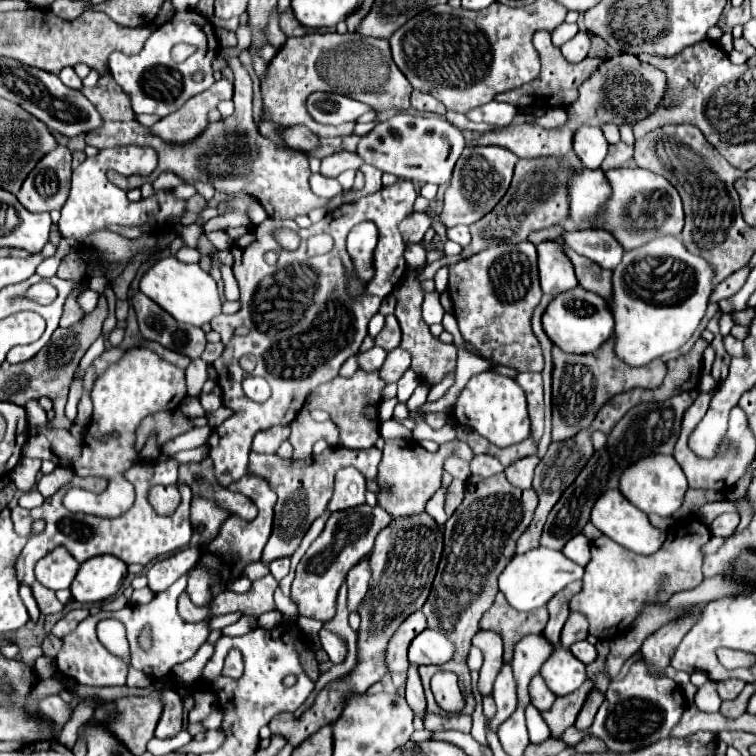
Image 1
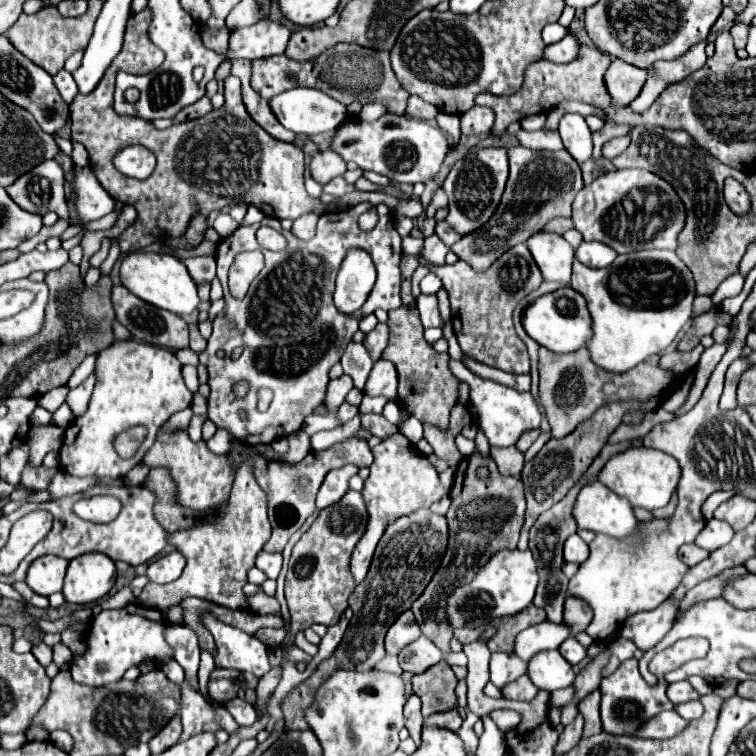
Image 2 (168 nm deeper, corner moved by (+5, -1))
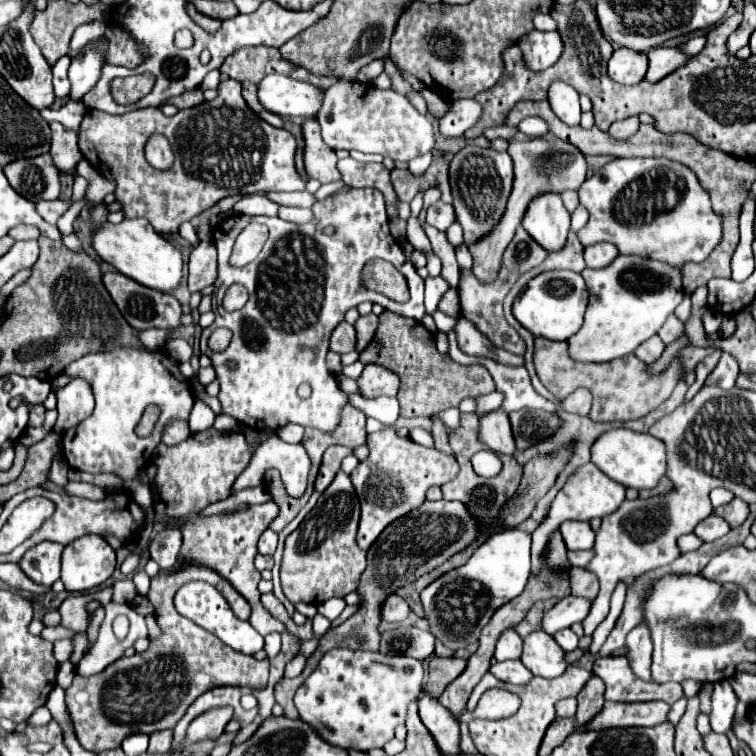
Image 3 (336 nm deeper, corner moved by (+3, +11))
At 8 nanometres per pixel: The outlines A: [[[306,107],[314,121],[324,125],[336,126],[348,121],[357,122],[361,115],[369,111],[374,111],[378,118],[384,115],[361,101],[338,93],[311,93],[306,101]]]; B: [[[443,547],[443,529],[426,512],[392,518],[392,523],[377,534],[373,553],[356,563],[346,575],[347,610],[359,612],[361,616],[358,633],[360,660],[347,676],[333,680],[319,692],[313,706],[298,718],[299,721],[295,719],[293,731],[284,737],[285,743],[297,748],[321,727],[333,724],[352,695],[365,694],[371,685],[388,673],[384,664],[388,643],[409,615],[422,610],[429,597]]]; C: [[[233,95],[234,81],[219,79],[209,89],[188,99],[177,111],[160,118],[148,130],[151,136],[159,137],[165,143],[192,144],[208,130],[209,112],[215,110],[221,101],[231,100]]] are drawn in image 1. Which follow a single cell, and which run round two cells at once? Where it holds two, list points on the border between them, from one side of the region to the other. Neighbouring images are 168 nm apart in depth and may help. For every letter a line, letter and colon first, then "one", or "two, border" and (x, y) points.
A: one
B: two, border (367, 557), (370, 579), (367, 590), (360, 602), (359, 611)
C: one

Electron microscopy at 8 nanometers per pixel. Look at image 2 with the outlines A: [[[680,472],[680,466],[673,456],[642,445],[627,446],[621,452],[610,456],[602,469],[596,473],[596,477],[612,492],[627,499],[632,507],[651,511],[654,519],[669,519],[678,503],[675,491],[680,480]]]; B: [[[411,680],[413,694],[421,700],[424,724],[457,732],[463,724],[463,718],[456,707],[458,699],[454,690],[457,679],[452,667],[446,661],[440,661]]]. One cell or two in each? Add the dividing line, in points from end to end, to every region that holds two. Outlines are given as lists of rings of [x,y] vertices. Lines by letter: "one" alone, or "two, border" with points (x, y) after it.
A: two, border (674, 495), (664, 506), (651, 511)
B: two, border (455, 707), (449, 710), (432, 712), (425, 718)

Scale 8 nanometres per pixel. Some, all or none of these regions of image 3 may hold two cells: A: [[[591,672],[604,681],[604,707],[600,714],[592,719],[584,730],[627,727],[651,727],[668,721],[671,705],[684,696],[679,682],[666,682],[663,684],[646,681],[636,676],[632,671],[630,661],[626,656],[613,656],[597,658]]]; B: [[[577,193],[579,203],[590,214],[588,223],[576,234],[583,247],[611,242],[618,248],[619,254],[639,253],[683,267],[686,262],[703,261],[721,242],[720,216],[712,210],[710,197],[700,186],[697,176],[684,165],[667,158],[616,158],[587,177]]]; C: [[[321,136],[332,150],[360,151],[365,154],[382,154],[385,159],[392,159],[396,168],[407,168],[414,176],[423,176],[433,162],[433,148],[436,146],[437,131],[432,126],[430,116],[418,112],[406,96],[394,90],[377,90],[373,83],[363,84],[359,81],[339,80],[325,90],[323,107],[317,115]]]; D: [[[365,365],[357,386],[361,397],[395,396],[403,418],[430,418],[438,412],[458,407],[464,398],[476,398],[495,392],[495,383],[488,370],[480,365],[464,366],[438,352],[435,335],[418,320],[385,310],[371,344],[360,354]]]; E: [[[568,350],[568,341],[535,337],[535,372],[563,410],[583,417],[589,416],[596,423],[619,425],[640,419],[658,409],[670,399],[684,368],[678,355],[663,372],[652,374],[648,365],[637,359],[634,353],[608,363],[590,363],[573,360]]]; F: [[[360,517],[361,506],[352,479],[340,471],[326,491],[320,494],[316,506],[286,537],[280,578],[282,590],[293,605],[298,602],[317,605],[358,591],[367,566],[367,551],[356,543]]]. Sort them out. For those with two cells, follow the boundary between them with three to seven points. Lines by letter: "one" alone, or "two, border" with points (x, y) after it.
A: two, border (605, 701), (649, 702), (651, 700), (663, 700), (670, 705)
B: one
C: two, border (431, 153), (427, 151), (418, 155), (406, 167)
D: two, border (365, 365), (372, 362), (389, 367), (399, 378), (397, 397)
E: two, border (559, 404), (579, 386), (584, 387), (591, 393), (592, 397), (589, 415)
F: one

